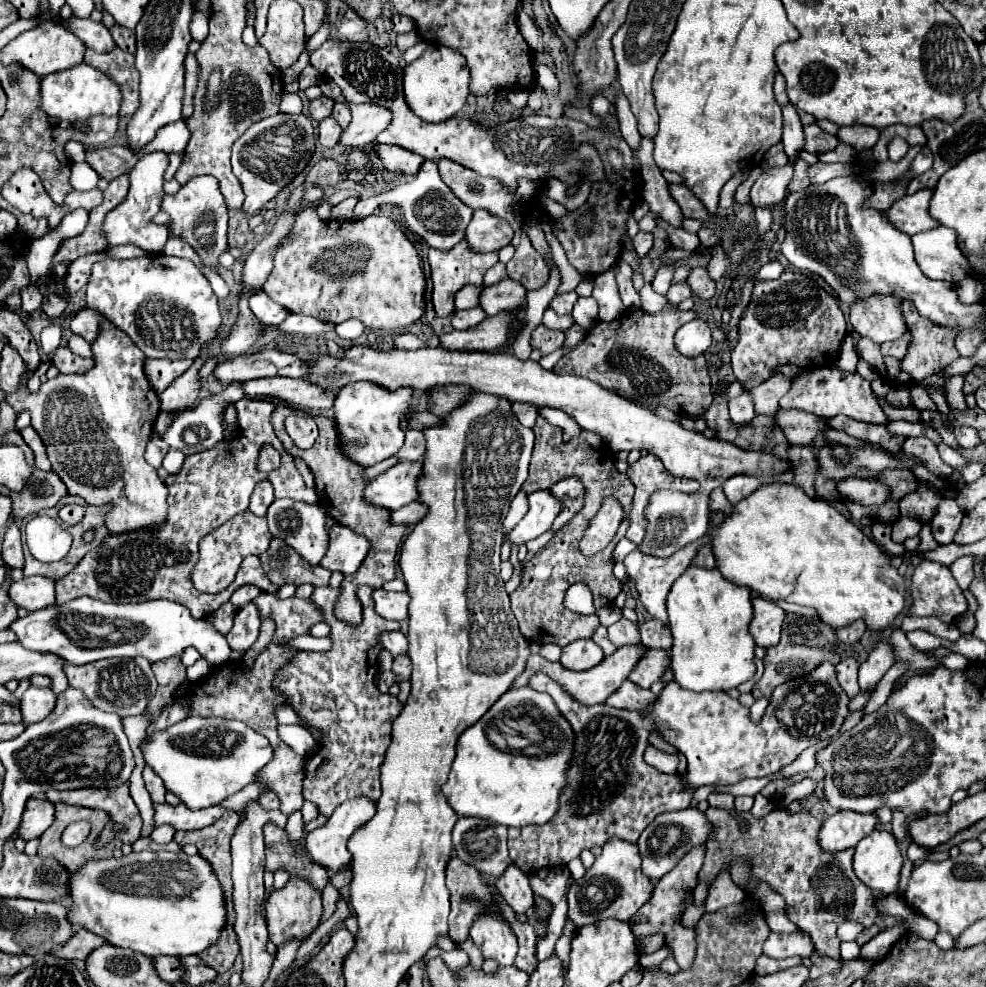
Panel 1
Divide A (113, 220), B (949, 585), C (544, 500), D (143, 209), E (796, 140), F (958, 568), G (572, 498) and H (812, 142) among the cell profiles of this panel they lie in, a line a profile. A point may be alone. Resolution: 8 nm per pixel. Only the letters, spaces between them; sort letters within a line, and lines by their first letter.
A D
B
C
E
F
G
H

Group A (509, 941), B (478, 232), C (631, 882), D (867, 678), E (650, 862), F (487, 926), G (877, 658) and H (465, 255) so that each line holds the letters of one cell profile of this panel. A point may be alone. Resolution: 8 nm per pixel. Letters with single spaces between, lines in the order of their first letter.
A F
B
C
D G
E
H

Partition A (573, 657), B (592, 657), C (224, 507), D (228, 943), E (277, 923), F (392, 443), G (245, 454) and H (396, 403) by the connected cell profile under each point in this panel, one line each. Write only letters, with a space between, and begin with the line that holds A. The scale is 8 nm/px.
A B
C G
D
E
F H

